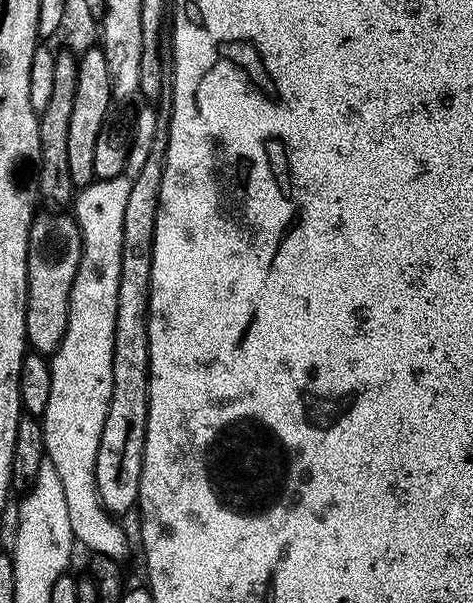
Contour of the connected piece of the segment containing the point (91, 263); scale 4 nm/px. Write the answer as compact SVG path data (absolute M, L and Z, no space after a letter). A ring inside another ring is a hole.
M126 174L118 175L112 179L95 179L89 186L82 188L74 196L73 214L79 223L79 228L83 234L83 256L81 265L77 269L77 277L73 281L73 289L69 297L69 325L61 345L55 350L54 355L50 356L51 372L53 373L53 390L49 392L49 405L45 405L45 413L41 417L43 425L43 436L45 437L45 456L46 462L57 469L57 477L61 480L61 486L65 493L65 506L69 509L69 525L71 531L75 534L75 543L81 545L84 543L88 547L88 552L113 557L120 561L126 560L127 550L130 549L131 543L127 540L127 535L123 532L123 527L118 518L106 511L101 505L101 497L97 493L97 445L101 445L101 429L105 429L105 413L109 413L109 397L113 397L113 329L117 321L117 285L121 281L121 237L123 236L123 222L125 221L125 201L129 201L129 189L132 180L128 179Z

